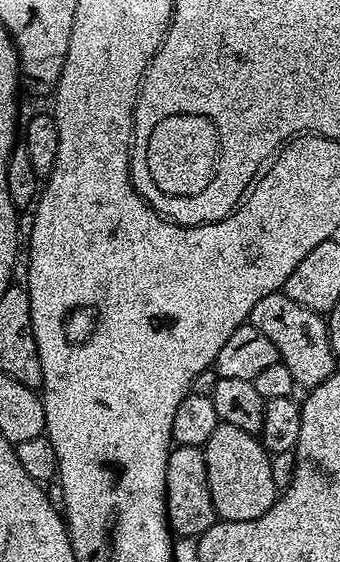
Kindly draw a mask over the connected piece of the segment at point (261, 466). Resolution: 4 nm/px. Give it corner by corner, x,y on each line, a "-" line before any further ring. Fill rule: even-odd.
217,423
214,434
202,445
206,458
206,476
210,498
217,517
230,522
250,522
262,518
278,495
276,480
272,477
273,457
253,433
238,430
233,424

